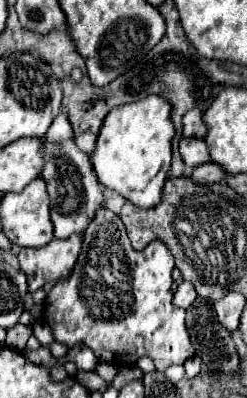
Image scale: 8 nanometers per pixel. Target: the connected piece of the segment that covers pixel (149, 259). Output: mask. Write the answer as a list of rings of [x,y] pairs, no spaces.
[[[101,210],[85,230],[83,248],[73,268],[73,274],[57,282],[47,296],[45,304],[47,326],[51,328],[55,340],[65,344],[67,348],[73,348],[77,344],[89,346],[99,362],[111,364],[119,362],[121,366],[127,366],[135,364],[141,356],[151,356],[159,372],[167,370],[171,364],[183,364],[195,354],[195,350],[185,326],[185,310],[175,308],[171,304],[173,268],[175,268],[173,254],[169,252],[169,248],[165,248],[165,244],[155,240],[143,252],[133,250],[121,218],[109,210]]]

